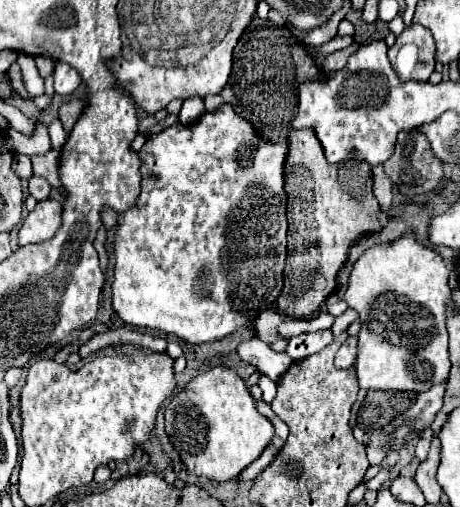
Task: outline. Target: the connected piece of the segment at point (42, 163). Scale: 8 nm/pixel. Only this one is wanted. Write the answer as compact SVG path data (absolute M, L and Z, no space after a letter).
M54 149L44 155L33 155L31 157L31 167L33 167L33 175L47 179L53 187L63 191L61 183L59 183L59 177L57 177L57 169L59 169L57 159L59 159L60 155L61 152Z

